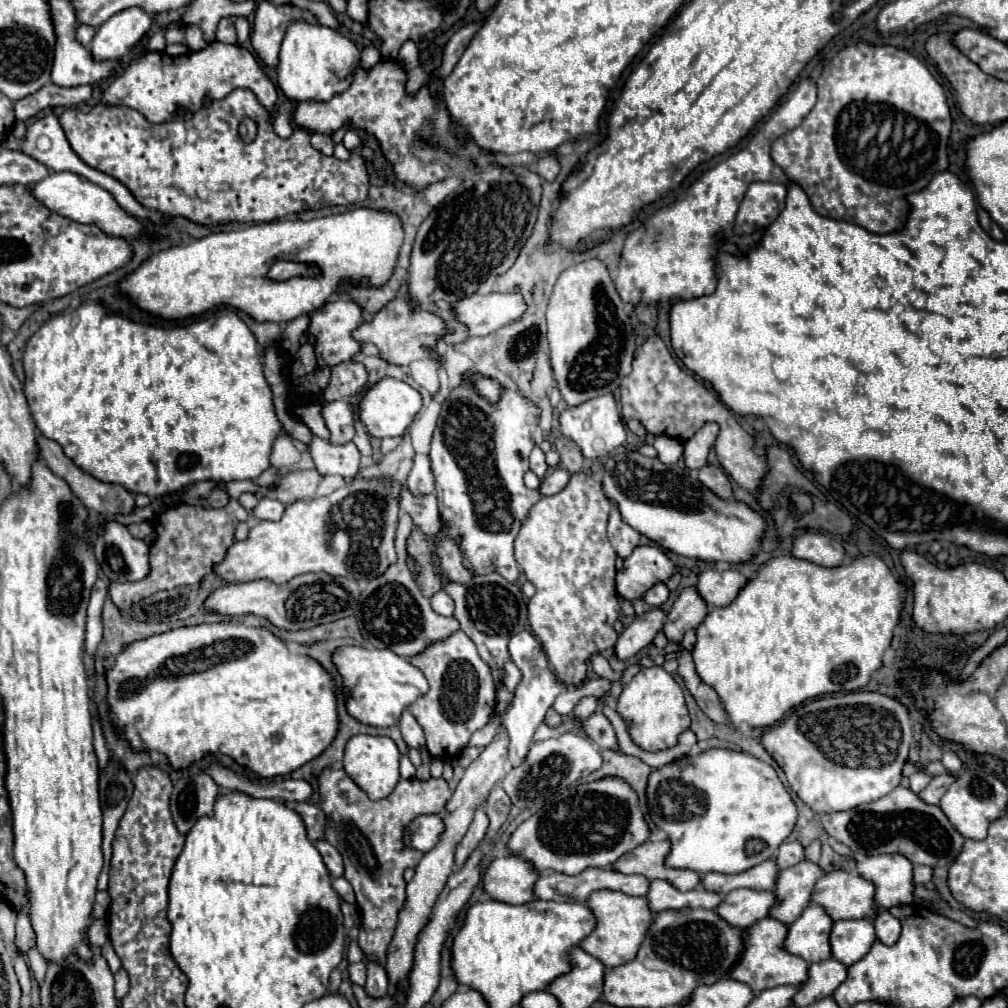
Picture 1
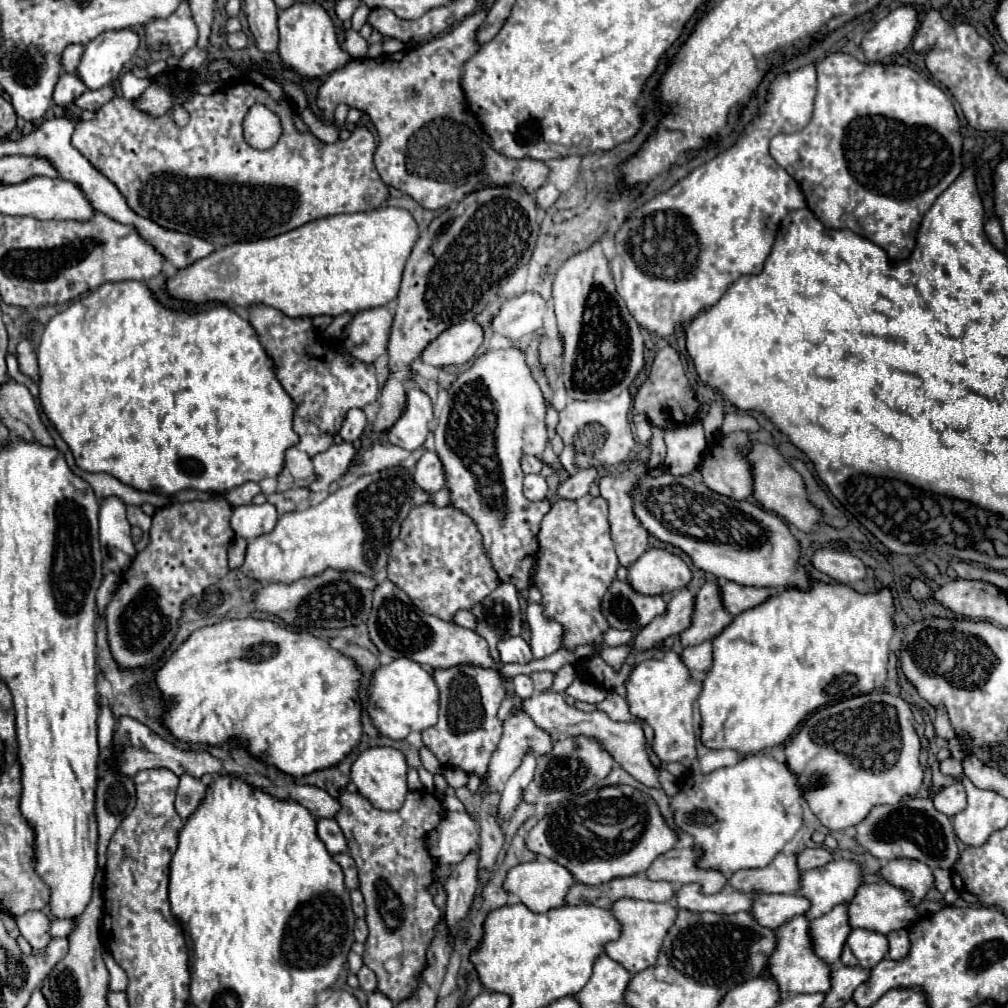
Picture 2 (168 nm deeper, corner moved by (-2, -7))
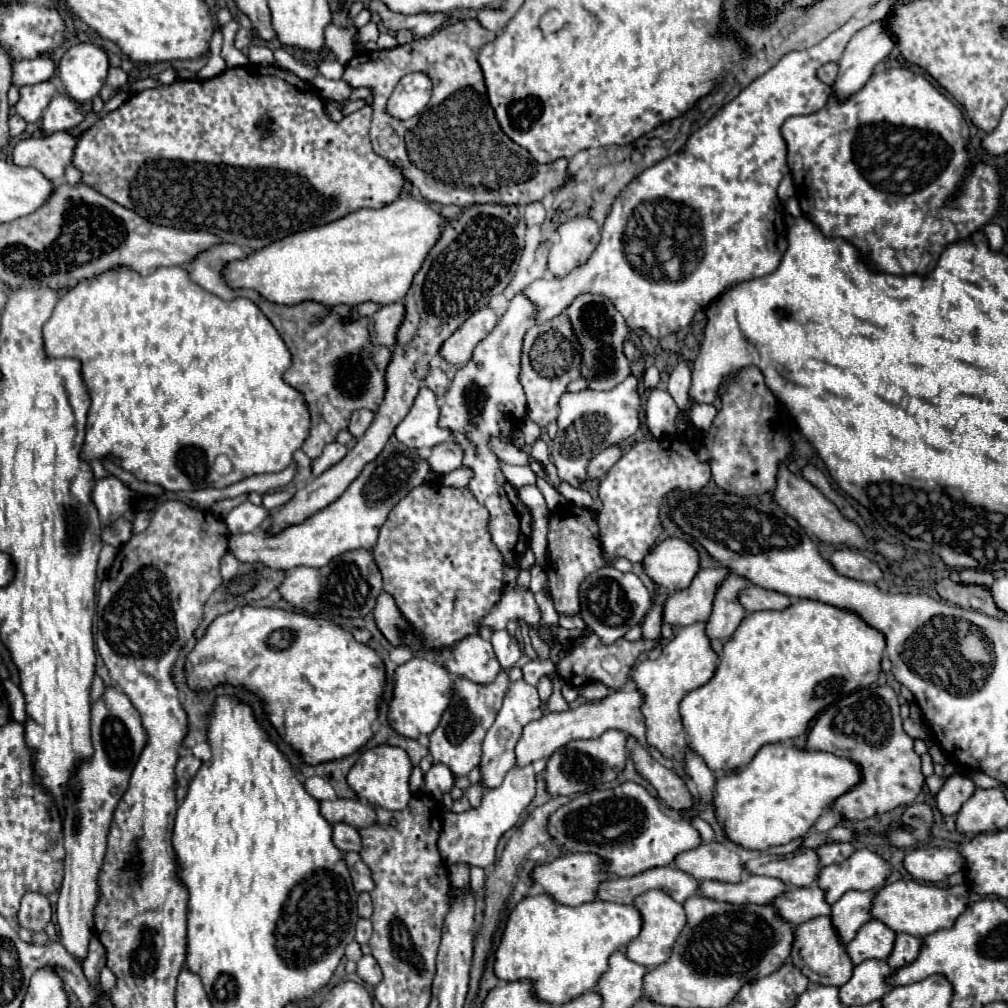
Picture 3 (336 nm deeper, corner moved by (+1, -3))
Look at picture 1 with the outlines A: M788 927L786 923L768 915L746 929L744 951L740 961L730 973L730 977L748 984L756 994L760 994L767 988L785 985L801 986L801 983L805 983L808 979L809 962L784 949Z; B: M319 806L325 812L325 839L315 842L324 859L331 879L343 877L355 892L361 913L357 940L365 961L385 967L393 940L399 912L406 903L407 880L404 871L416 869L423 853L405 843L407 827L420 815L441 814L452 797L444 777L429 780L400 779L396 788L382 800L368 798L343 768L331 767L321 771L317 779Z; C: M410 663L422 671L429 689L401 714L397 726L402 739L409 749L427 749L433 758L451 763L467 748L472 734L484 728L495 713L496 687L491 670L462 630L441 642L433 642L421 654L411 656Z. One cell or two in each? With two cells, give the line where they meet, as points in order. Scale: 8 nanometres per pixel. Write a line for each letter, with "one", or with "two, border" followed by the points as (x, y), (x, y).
A: one
B: two, border (324, 839), (327, 839), (339, 851), (344, 866), (343, 876)
C: two, border (409, 709), (411, 715), (423, 731), (426, 748)

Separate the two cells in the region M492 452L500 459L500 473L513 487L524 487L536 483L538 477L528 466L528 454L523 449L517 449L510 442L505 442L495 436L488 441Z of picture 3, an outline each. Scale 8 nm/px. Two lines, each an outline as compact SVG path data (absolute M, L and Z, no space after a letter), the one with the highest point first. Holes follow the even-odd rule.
M495 436L488 441L492 452L499 457L500 462L515 466L528 466L528 454L523 449L517 449L510 442L505 442Z
M500 462L500 473L515 488L535 484L538 479L529 466L515 466L506 462Z

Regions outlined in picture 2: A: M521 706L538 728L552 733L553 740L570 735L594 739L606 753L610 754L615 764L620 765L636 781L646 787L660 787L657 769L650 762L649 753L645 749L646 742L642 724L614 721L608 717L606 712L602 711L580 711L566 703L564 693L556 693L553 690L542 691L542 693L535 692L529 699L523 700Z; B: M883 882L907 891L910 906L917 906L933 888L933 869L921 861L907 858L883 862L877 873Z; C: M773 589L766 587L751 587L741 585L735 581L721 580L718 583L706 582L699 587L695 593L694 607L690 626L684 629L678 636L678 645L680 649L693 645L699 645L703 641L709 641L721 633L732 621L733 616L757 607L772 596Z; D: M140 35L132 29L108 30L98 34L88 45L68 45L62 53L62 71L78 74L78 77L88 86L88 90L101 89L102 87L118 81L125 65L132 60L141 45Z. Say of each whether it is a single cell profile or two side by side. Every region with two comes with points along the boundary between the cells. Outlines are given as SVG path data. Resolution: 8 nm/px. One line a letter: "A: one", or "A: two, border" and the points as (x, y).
A: one
B: one
C: two, border (718, 583), (717, 591), (721, 605), (732, 616)
D: two, border (85, 46), (82, 49), (81, 58), (77, 65), (77, 73)

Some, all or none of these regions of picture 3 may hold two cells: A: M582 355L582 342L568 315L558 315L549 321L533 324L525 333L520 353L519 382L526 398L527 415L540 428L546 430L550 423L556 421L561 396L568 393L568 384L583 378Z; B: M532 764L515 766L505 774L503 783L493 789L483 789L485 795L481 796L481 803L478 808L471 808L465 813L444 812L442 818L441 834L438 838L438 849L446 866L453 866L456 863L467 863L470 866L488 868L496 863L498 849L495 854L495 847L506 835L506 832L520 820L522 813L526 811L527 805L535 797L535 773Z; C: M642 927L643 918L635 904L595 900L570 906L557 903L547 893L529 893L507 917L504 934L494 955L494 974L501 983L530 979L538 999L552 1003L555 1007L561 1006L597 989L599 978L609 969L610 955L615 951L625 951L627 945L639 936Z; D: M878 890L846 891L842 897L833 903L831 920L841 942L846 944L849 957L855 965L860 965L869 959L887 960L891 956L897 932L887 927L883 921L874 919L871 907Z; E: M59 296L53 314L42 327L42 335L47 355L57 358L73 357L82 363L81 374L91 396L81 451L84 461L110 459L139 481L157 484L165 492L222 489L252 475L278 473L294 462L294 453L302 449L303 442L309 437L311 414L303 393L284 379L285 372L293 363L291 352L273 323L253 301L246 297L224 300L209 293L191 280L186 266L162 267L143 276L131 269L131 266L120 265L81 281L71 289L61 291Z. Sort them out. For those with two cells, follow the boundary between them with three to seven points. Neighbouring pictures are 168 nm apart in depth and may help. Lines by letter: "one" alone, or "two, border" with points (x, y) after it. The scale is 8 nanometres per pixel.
A: one
B: one
C: one
D: two, border (873, 919), (869, 920), (846, 944)
E: one

